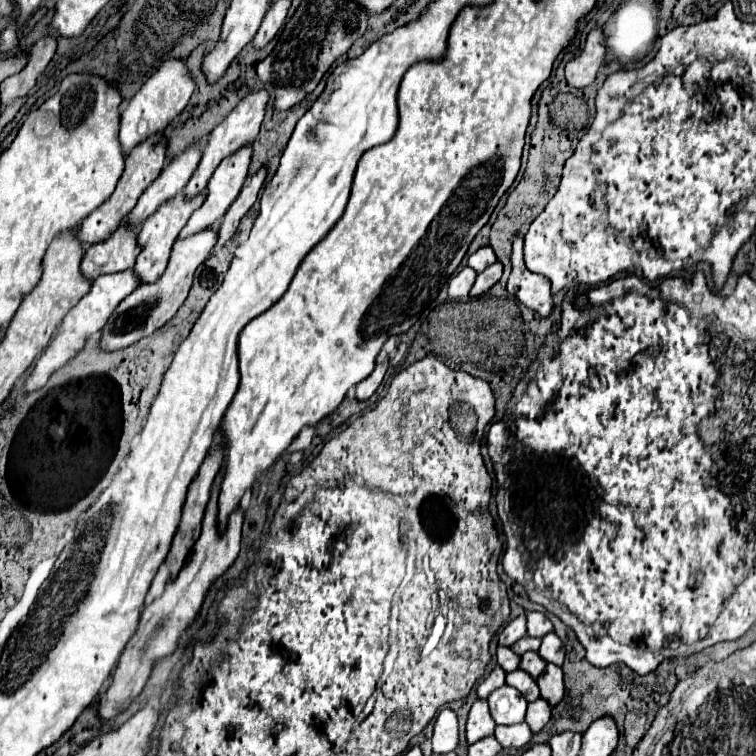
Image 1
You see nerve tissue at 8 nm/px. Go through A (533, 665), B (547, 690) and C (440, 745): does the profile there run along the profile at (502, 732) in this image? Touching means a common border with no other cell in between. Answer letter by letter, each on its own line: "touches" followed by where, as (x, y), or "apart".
A: apart
B: apart
C: apart

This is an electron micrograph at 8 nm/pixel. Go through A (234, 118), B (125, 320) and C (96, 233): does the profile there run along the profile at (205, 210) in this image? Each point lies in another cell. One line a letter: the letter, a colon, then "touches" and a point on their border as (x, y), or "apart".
A: touches (223, 159)
B: touches (196, 233)
C: apart

